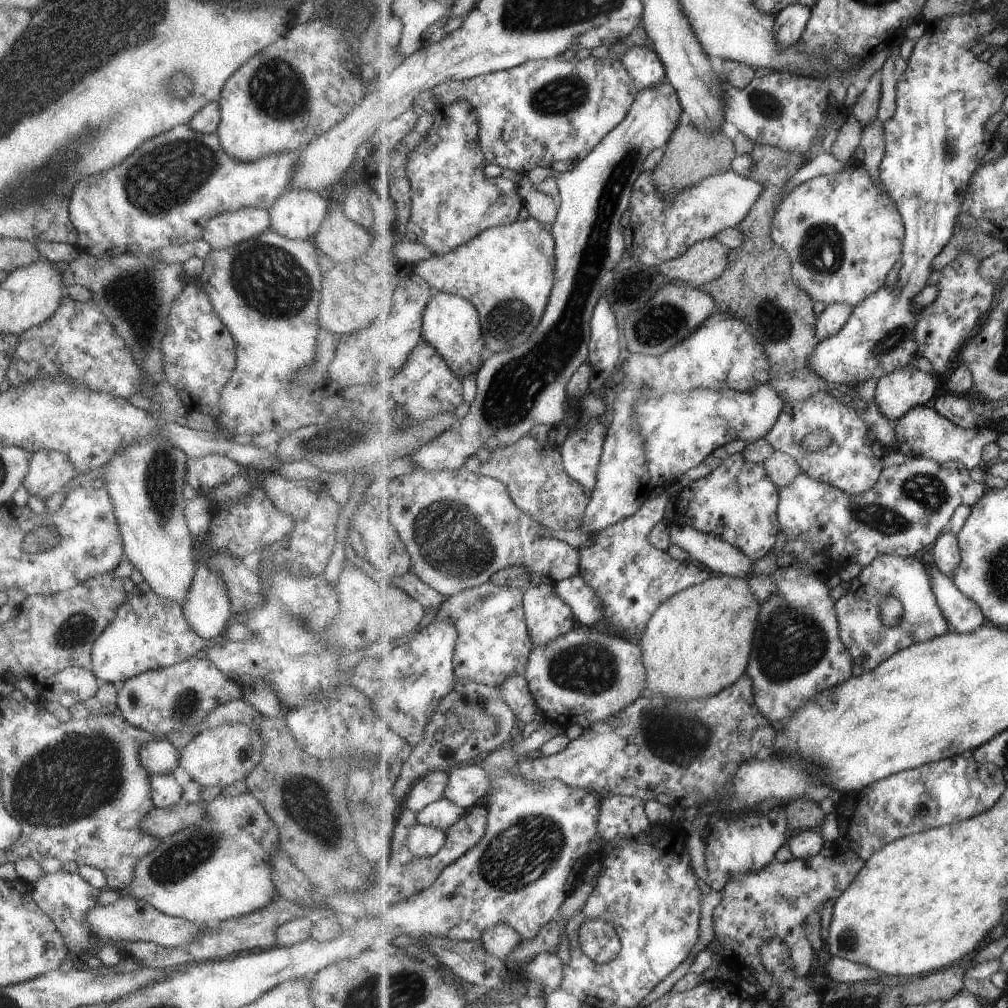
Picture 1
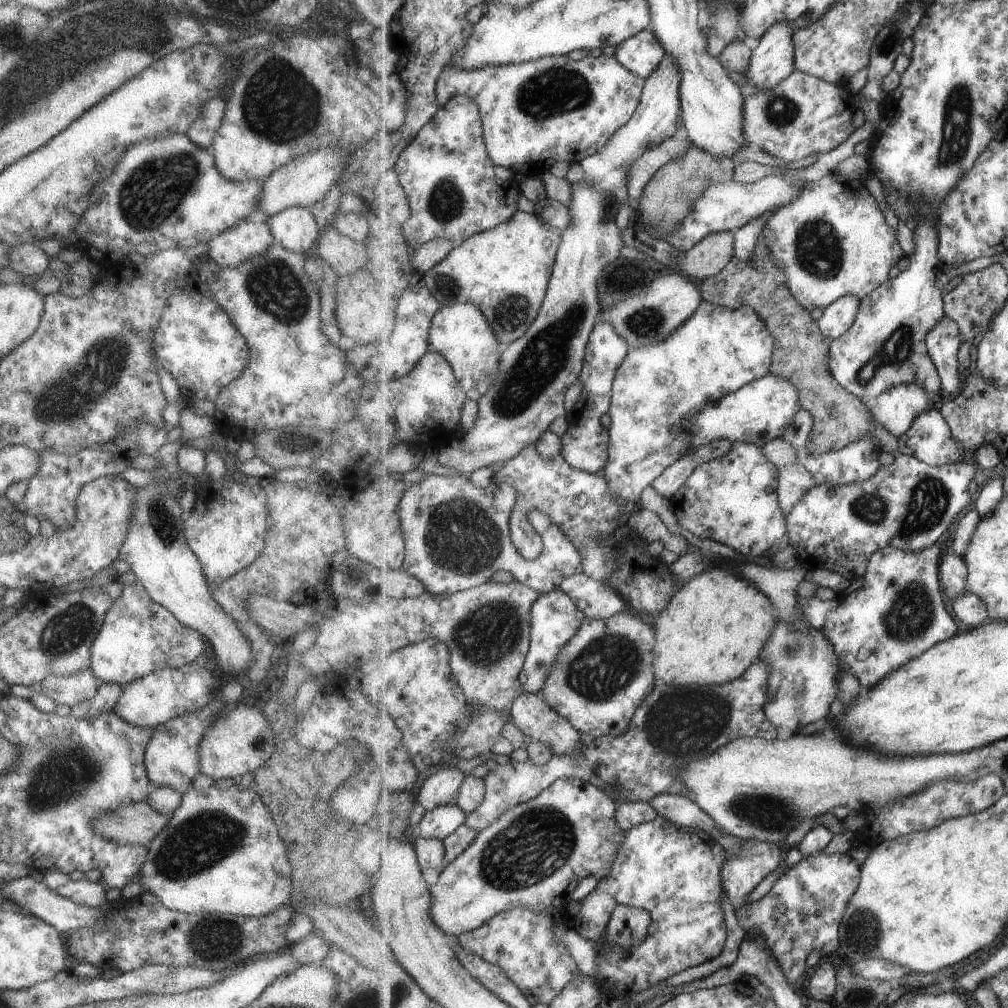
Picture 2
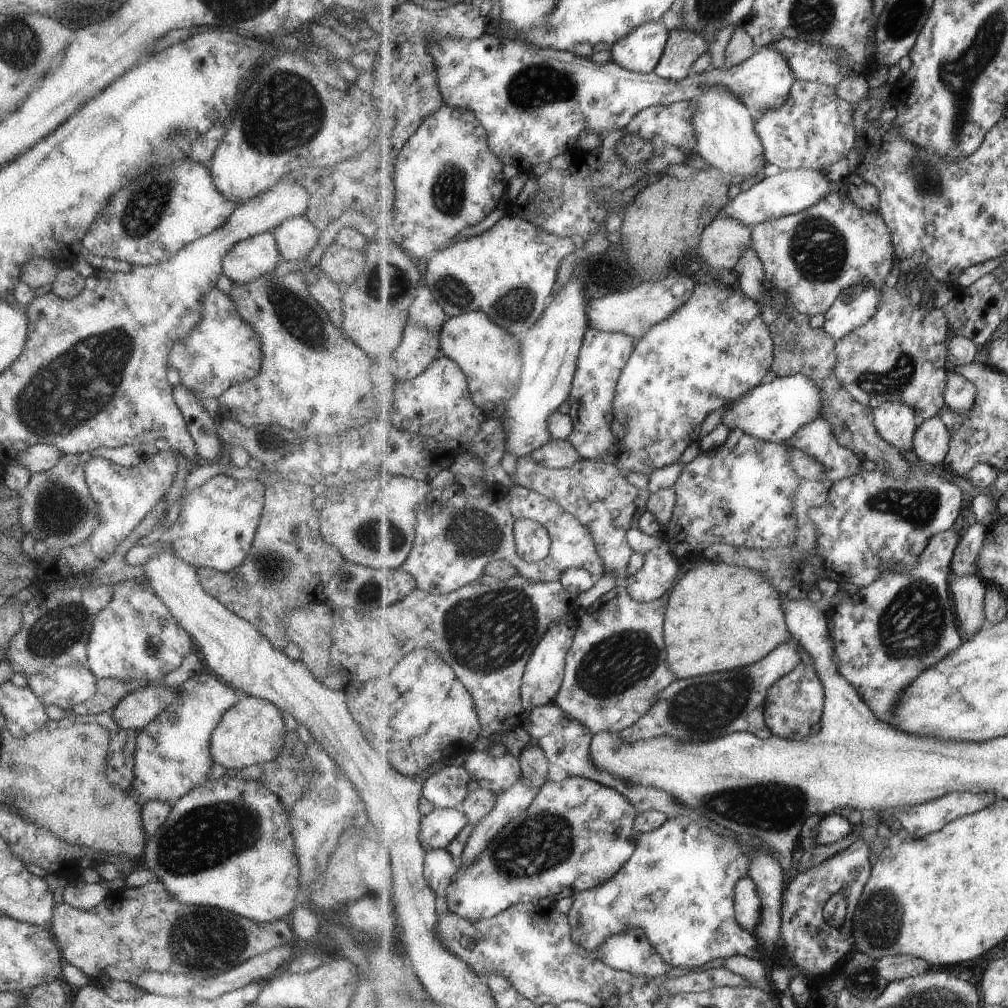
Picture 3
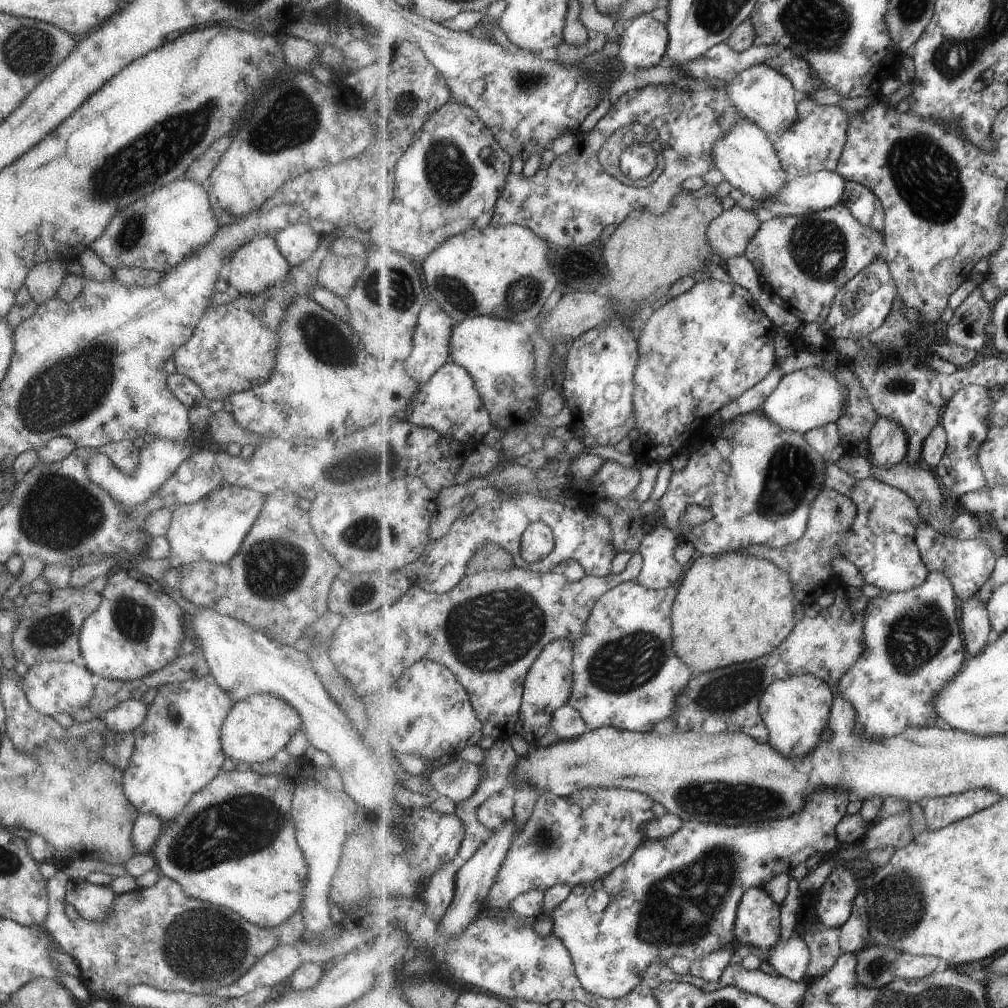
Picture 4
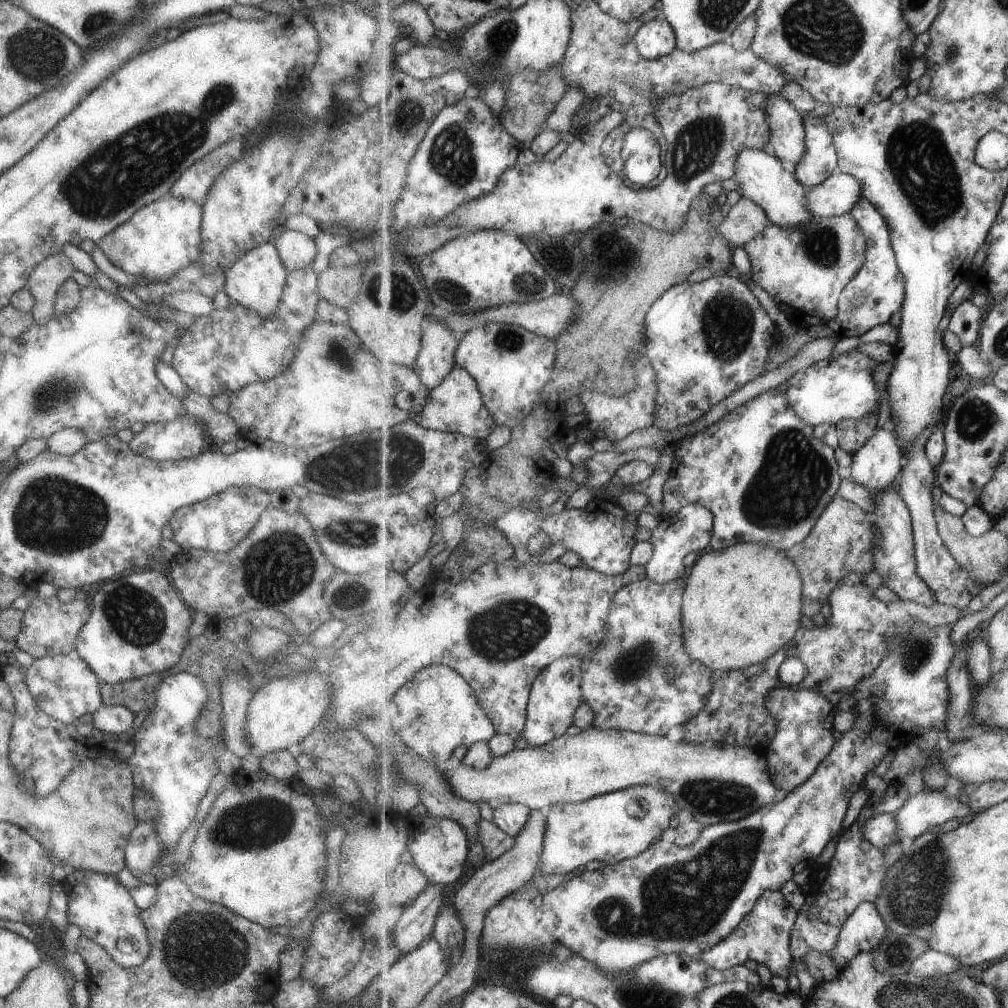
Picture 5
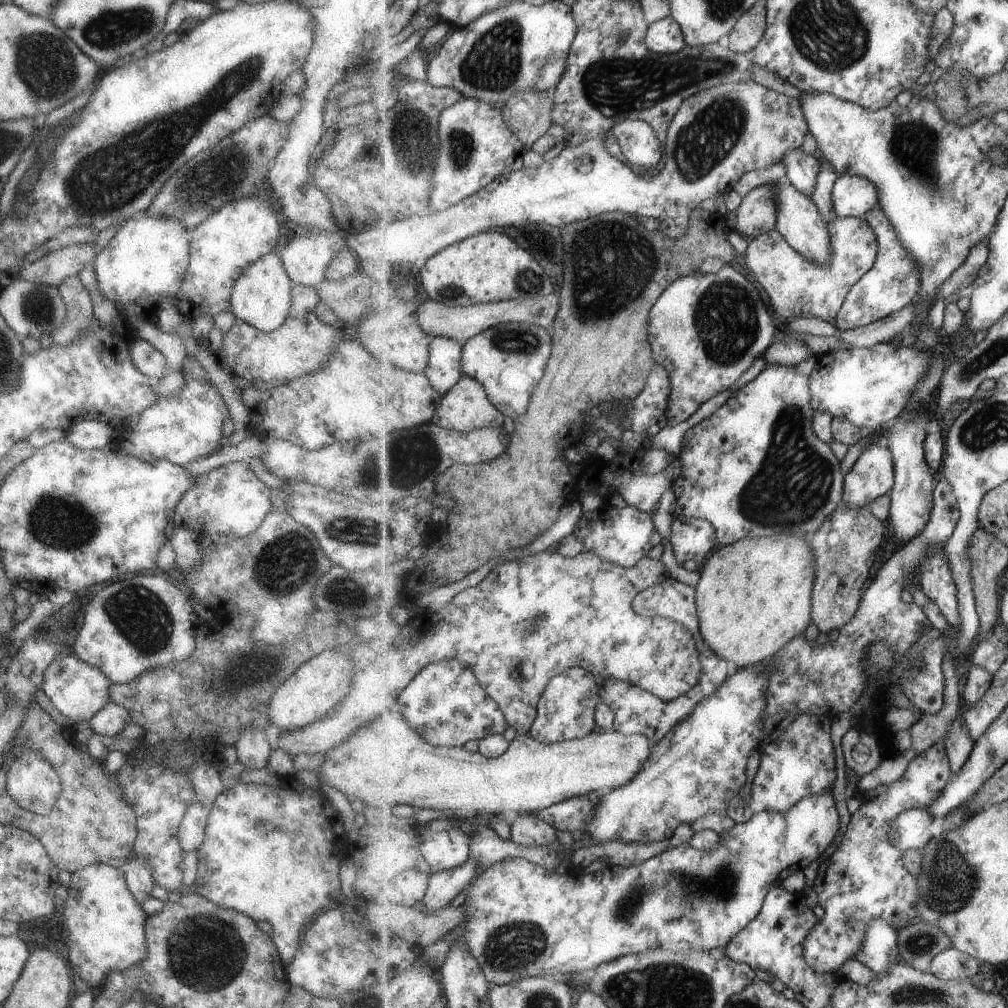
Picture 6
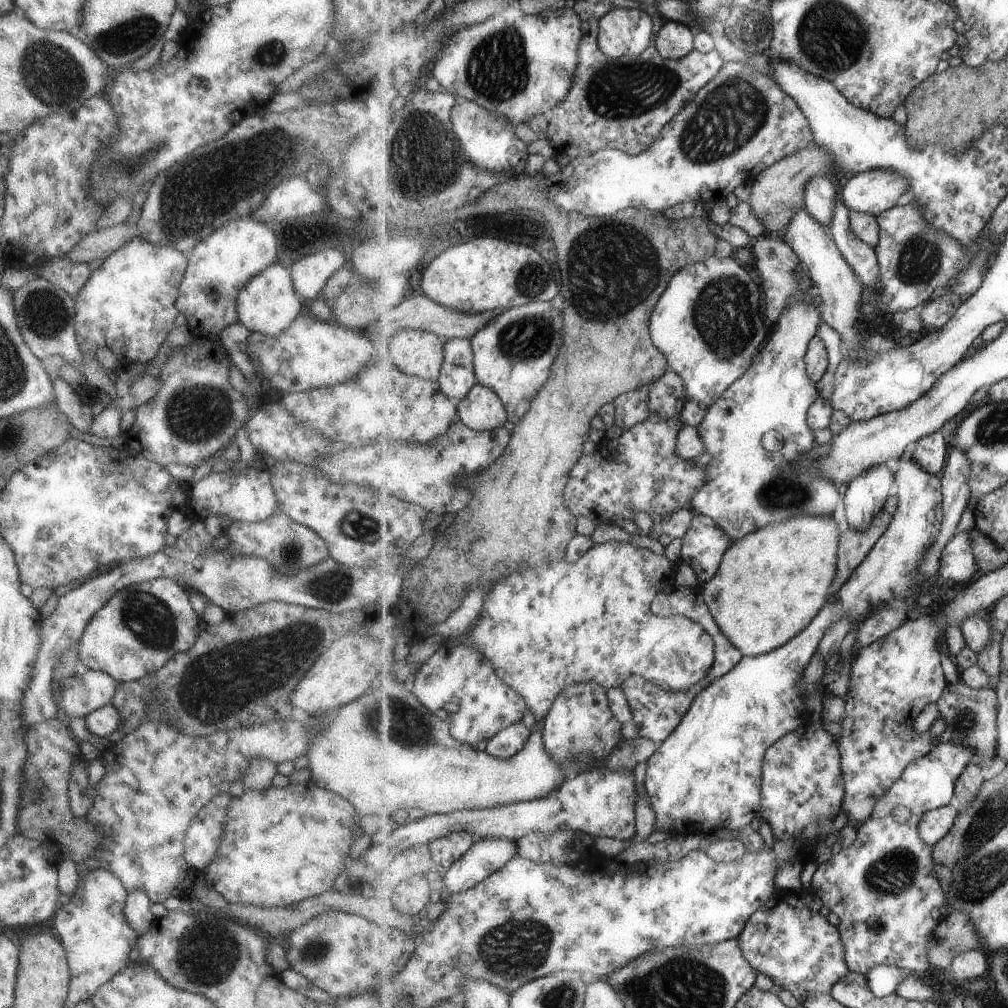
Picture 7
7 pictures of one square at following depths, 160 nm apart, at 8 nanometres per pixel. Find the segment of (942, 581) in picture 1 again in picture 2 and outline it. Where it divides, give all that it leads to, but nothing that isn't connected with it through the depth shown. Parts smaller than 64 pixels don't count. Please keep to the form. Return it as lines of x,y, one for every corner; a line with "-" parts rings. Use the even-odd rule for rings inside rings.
967,592
962,597
948,602
963,629
974,629
991,620
985,601
975,593

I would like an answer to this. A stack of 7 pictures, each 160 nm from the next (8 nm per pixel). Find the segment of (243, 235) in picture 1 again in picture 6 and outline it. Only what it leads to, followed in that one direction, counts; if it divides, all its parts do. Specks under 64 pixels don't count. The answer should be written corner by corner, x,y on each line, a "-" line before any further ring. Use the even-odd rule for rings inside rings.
275,251
259,256
257,260
249,262
237,278
233,280
229,292
229,311
238,320
245,320
246,324
253,326
257,331
270,332
283,324
288,316
292,283
285,276
283,266

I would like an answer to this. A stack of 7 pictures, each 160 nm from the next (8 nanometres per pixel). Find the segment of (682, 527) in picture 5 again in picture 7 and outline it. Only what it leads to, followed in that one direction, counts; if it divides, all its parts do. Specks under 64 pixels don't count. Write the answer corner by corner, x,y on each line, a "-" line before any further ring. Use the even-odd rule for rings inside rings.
696,515
691,520
691,528
682,539
680,562
693,567
699,578
699,585
715,578
719,572
721,560
727,548
732,544
731,538
713,518

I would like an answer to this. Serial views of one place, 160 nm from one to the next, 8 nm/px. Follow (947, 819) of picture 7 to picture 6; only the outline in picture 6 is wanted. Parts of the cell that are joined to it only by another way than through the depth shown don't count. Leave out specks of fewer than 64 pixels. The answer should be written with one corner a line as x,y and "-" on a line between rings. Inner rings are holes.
905,810
893,820
889,840
903,851
923,851
940,829
940,824
933,820
929,810

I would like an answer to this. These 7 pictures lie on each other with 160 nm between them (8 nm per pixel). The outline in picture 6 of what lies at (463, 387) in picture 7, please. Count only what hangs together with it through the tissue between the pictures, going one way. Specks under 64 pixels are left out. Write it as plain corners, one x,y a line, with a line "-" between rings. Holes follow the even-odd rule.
435,336
429,346
429,367
425,374
442,395
447,394
464,376
461,362
464,348
459,341

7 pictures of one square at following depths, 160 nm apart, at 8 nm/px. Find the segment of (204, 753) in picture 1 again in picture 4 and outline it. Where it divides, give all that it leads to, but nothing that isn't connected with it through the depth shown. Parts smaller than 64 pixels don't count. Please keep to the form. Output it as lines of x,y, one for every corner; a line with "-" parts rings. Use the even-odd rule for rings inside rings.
257,693
233,702
226,712
220,728
220,747
223,754
237,762
260,763
273,759
273,755
289,742
294,732
301,730
300,718
290,704
283,699

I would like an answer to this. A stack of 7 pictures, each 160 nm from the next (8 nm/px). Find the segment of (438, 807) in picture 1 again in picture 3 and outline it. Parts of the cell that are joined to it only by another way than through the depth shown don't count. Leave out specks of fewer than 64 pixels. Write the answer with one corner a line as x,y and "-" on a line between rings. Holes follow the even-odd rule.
434,808
422,819
420,839
424,849
447,849
469,823
468,816
460,808

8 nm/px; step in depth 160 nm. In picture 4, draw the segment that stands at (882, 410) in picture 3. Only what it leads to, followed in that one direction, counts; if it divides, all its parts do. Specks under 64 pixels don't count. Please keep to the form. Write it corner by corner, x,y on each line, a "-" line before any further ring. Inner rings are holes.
879,417
870,435
868,458
881,469
891,468
906,460
909,437
905,429
889,417

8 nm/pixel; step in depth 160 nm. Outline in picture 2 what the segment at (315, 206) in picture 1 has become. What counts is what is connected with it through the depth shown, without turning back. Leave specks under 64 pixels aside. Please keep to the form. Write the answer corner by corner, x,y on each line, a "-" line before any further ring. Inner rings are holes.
289,207
267,220
272,242
292,253
306,254
313,249
320,229
309,207

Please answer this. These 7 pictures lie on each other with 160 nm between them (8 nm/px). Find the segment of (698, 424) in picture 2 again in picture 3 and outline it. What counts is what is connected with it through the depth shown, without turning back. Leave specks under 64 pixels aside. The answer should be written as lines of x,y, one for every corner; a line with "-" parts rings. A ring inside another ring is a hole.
797,373
777,377
770,383
751,389
739,398
723,416
723,423
766,441
789,443
806,424
820,418
824,407
824,392
810,376

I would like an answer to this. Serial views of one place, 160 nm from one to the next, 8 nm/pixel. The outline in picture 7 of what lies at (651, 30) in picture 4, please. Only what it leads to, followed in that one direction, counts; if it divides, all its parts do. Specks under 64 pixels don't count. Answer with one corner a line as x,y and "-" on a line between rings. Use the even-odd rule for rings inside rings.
665,19
655,35
655,45
664,59
682,60
694,50
694,33
681,22

